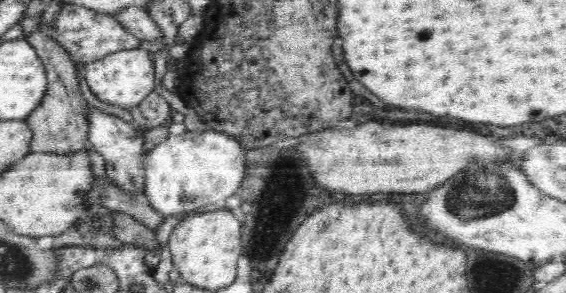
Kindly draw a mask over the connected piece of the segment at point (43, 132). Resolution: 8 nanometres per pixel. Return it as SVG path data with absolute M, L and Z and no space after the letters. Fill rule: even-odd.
M25 34L25 38L38 53L38 57L46 68L48 78L43 100L40 100L40 104L25 118L30 128L33 129L30 152L71 153L84 147L91 148L88 139L90 123L89 115L87 115L91 106L81 94L79 76L72 57L59 43L44 34Z

